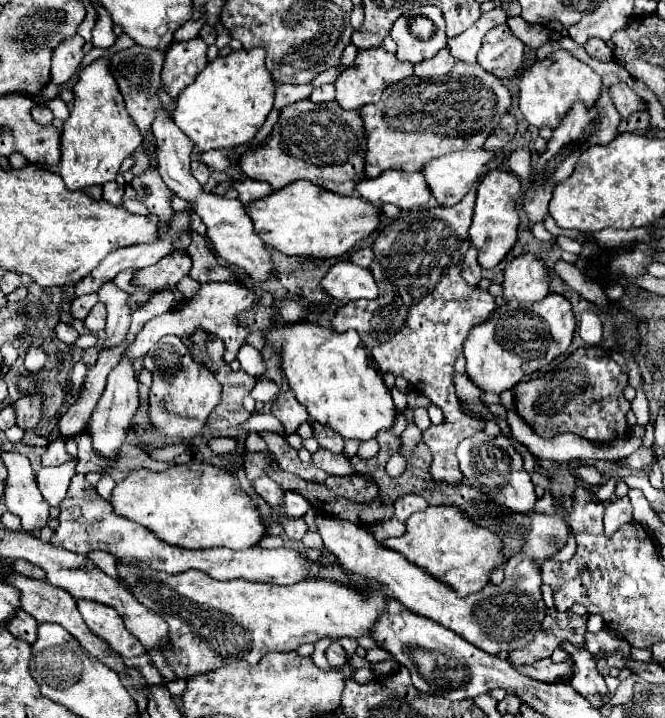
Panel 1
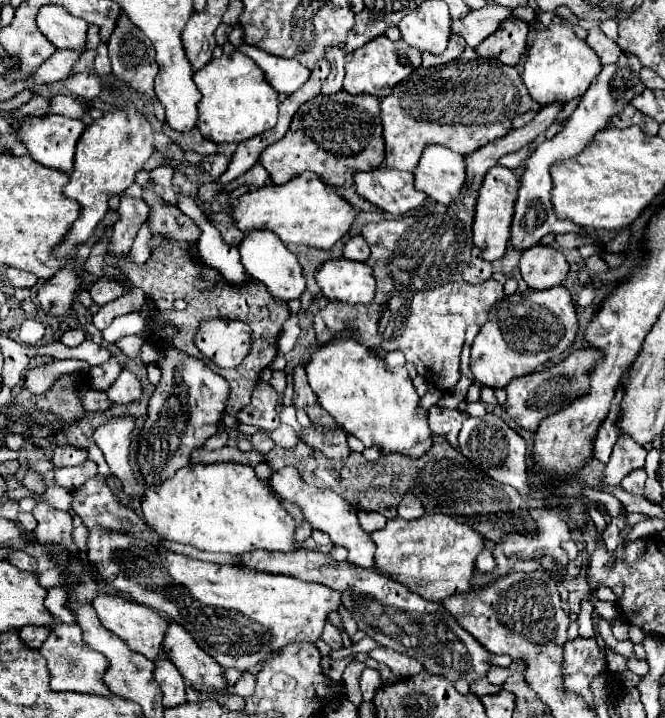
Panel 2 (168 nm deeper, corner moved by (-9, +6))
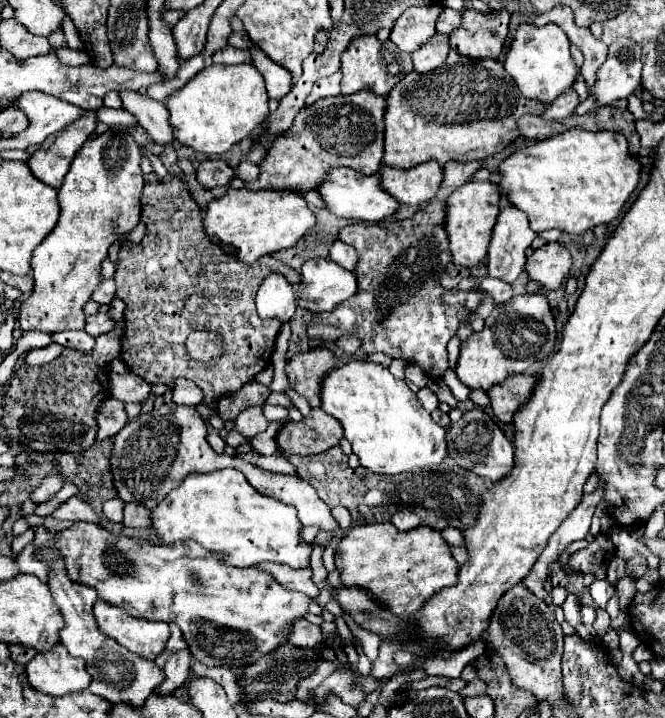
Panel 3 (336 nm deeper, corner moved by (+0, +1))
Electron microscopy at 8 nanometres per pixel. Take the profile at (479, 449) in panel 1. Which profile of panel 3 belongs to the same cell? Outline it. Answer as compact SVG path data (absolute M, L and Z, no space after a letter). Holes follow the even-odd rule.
M474 408L474 410L464 412L464 416L448 428L446 442L448 442L450 458L460 468L466 468L466 470L478 474L484 480L490 480L492 484L506 478L514 468L514 446L512 446L512 442L496 426L496 422L486 412L482 412L482 408Z

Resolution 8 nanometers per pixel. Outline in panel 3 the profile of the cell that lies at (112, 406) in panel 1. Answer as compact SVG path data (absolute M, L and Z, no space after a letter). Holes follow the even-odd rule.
M126 502L124 504L124 524L134 526L134 528L144 528L150 524L150 510L144 508L142 504Z

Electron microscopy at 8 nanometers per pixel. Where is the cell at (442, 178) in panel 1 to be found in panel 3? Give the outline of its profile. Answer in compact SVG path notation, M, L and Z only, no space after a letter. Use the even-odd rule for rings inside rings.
M436 160L422 162L410 170L382 166L380 174L384 190L408 206L428 204L442 186L442 168Z

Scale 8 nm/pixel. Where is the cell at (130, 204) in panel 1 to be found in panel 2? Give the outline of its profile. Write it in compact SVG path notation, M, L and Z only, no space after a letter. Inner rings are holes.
M143 189L143 201L151 207L149 213L149 227L153 235L159 237L169 237L177 241L197 241L201 231L199 227L183 215L177 207L165 205L161 197L157 197L153 191Z

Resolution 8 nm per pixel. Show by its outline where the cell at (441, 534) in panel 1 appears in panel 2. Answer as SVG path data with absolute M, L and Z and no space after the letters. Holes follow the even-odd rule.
M423 515L421 519L405 521L401 517L389 519L387 525L379 531L371 533L373 543L377 545L375 551L375 569L383 575L391 577L393 581L401 581L409 591L425 597L427 601L443 601L445 597L467 593L469 591L469 579L475 571L475 557L483 551L483 535L475 533L471 527L457 523L455 519L447 515Z

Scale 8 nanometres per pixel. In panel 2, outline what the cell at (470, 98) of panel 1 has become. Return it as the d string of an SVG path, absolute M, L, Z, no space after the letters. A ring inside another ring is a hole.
M467 47L457 61L451 61L441 67L417 67L405 81L401 81L391 95L381 99L381 121L383 121L383 137L385 137L385 165L389 169L413 171L419 163L419 157L429 145L443 145L459 155L473 153L475 149L505 137L511 131L511 121L525 111L539 111L541 105L533 101L521 81L521 75L515 67L503 65L499 61L489 61L475 53L473 47Z

